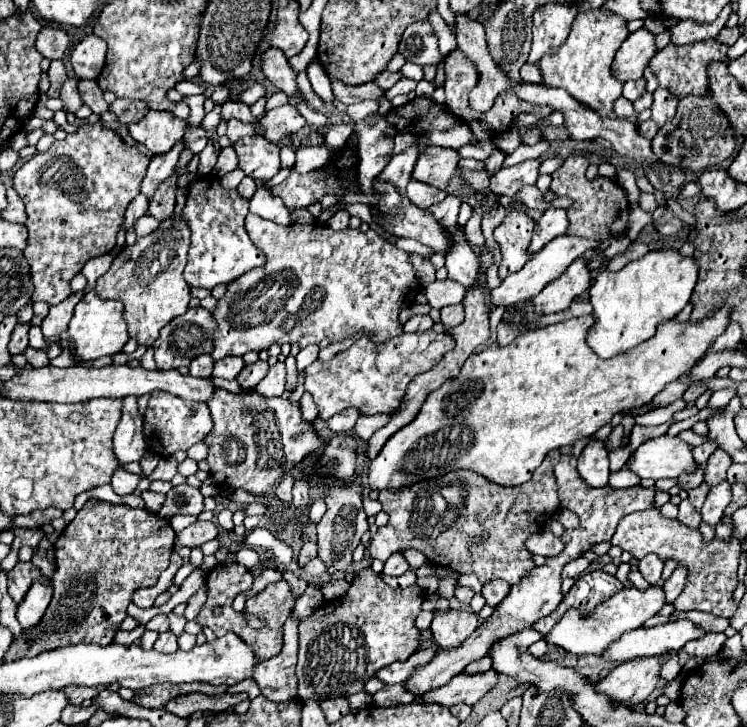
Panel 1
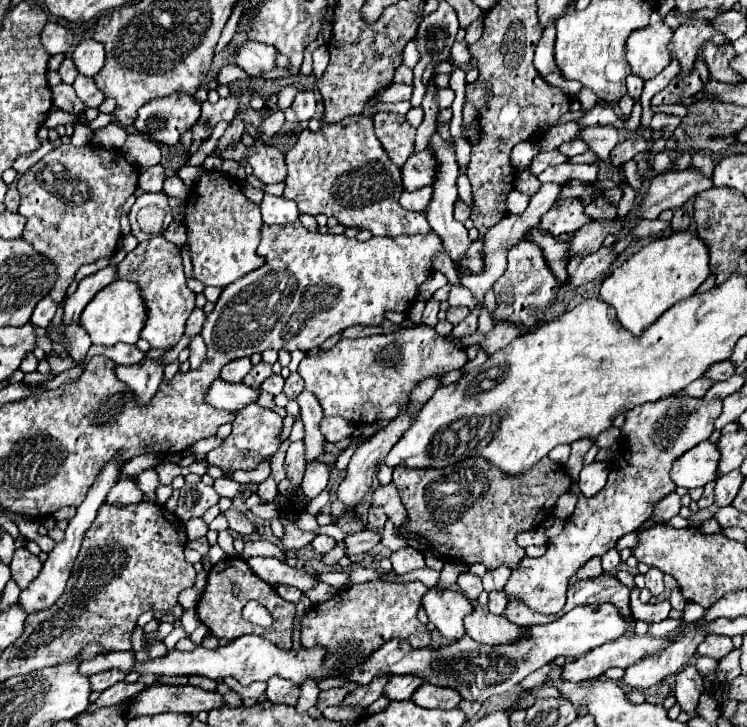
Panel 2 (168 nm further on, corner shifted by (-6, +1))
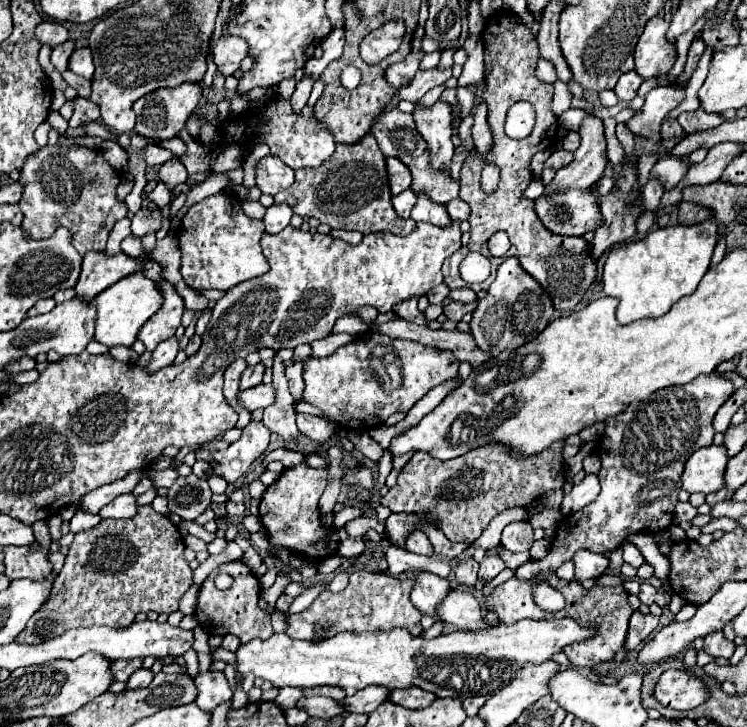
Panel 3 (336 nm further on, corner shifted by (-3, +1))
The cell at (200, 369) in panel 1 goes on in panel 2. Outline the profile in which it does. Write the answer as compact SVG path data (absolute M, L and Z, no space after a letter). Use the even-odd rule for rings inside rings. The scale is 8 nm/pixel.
M196 336L190 342L190 366L192 368L200 368L204 358L206 358L206 344L204 344L202 336Z

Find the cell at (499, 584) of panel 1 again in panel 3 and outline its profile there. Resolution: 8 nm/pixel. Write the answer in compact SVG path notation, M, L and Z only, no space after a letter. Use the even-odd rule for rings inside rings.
M497 554L485 556L483 562L481 562L481 568L479 568L479 580L487 582L487 580L495 578L501 570L505 570L505 562Z

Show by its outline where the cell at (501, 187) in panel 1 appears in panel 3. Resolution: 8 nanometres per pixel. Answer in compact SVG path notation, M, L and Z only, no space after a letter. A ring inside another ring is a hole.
M557 150L557 152L553 152L553 154L545 160L545 166L547 166L547 168L561 168L561 166L569 164L569 160L573 160L571 152L567 152L567 150Z

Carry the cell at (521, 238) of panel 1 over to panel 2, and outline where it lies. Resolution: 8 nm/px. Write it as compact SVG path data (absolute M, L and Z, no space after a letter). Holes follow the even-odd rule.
M520 240L520 244L508 252L508 268L504 276L496 280L492 290L496 294L496 310L492 312L492 322L500 324L500 320L512 320L512 324L518 324L518 328L532 330L544 322L546 310L556 300L558 282L552 276L542 250L528 240Z

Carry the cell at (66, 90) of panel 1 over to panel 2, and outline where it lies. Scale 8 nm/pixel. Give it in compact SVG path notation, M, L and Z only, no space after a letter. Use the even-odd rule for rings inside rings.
M66 54L66 58L64 58L64 62L60 64L58 74L62 76L62 82L66 82L66 84L72 84L74 78L78 76L78 70L76 70L76 66L74 66L74 62L72 62L72 58L70 58L68 54Z

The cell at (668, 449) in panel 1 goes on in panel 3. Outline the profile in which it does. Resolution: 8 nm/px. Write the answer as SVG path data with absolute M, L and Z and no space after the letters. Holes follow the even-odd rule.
M705 446L699 448L685 464L685 470L681 474L683 490L689 494L703 492L711 494L723 488L723 472L727 464L727 452L723 446Z

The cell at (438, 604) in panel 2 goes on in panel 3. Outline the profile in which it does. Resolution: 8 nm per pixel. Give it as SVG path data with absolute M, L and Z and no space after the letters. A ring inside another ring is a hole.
M423 572L423 574L417 574L417 582L411 590L411 602L419 612L433 616L437 622L443 622L437 614L437 606L445 600L449 592L451 592L449 580L439 578L431 572Z

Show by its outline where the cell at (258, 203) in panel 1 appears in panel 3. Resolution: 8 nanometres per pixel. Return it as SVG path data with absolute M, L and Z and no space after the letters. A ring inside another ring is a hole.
M273 204L273 206L269 206L267 212L265 212L265 216L263 216L265 230L269 234L281 232L289 224L291 216L293 216L293 212L291 212L291 208L287 204Z

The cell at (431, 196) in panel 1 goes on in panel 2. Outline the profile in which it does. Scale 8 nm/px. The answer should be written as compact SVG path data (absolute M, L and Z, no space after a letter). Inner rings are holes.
M420 188L416 192L402 192L400 196L400 206L404 206L404 210L424 210L424 206L430 202L432 198L432 188Z

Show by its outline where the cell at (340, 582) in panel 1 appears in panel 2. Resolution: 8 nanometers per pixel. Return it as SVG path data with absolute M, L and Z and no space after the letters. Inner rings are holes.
M250 558L248 566L260 578L264 578L264 582L272 584L274 588L280 584L288 584L288 586L294 586L294 588L306 592L318 584L318 580L314 576L310 576L308 572L292 568L278 558Z

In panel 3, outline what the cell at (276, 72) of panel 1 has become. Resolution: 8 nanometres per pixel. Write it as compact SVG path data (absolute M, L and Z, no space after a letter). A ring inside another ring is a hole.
M221 36L221 40L215 44L213 58L223 76L235 74L241 66L241 60L249 54L249 44L237 36Z

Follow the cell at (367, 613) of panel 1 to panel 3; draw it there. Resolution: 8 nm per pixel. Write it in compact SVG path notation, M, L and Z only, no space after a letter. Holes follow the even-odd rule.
M357 570L349 576L349 584L343 592L333 594L323 590L317 600L303 612L291 614L287 634L299 640L315 640L315 628L323 628L323 636L335 636L339 632L373 632L407 628L413 636L421 636L421 612L411 604L409 594L415 586L413 578L395 578L385 572Z

